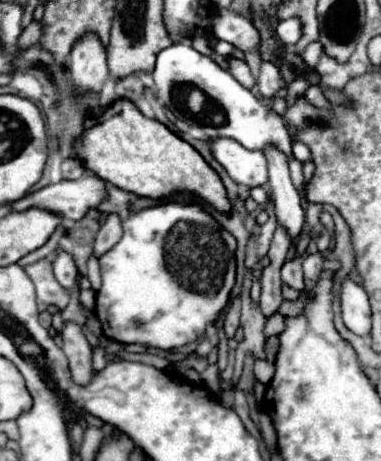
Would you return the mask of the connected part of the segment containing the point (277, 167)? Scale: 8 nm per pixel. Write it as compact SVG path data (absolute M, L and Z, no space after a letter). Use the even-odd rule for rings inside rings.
M267 145L263 149L263 155L269 163L269 187L271 199L275 203L277 221L287 227L291 237L295 237L303 229L303 209L299 205L299 193L289 177L287 157L275 145Z

